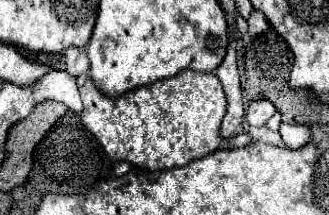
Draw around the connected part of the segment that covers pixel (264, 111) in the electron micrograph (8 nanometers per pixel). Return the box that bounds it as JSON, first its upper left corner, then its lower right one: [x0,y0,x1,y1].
[247,99,275,127]

